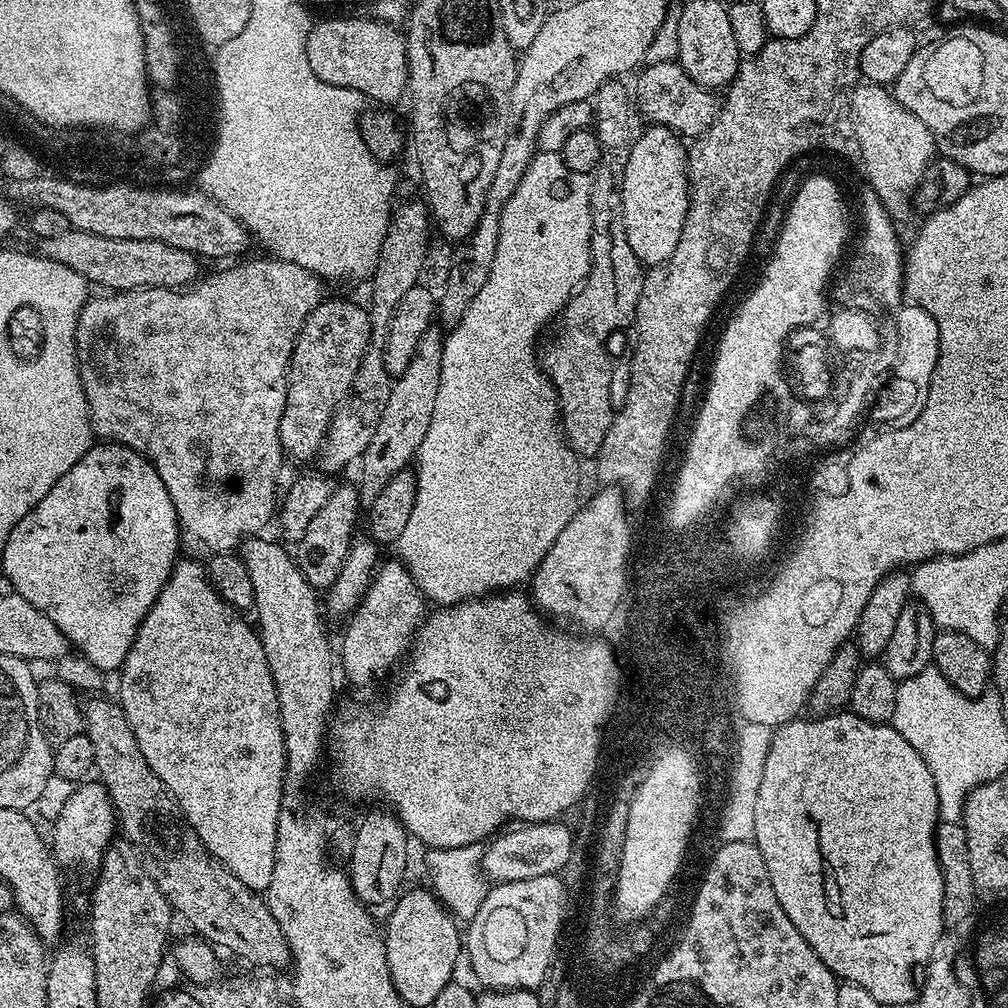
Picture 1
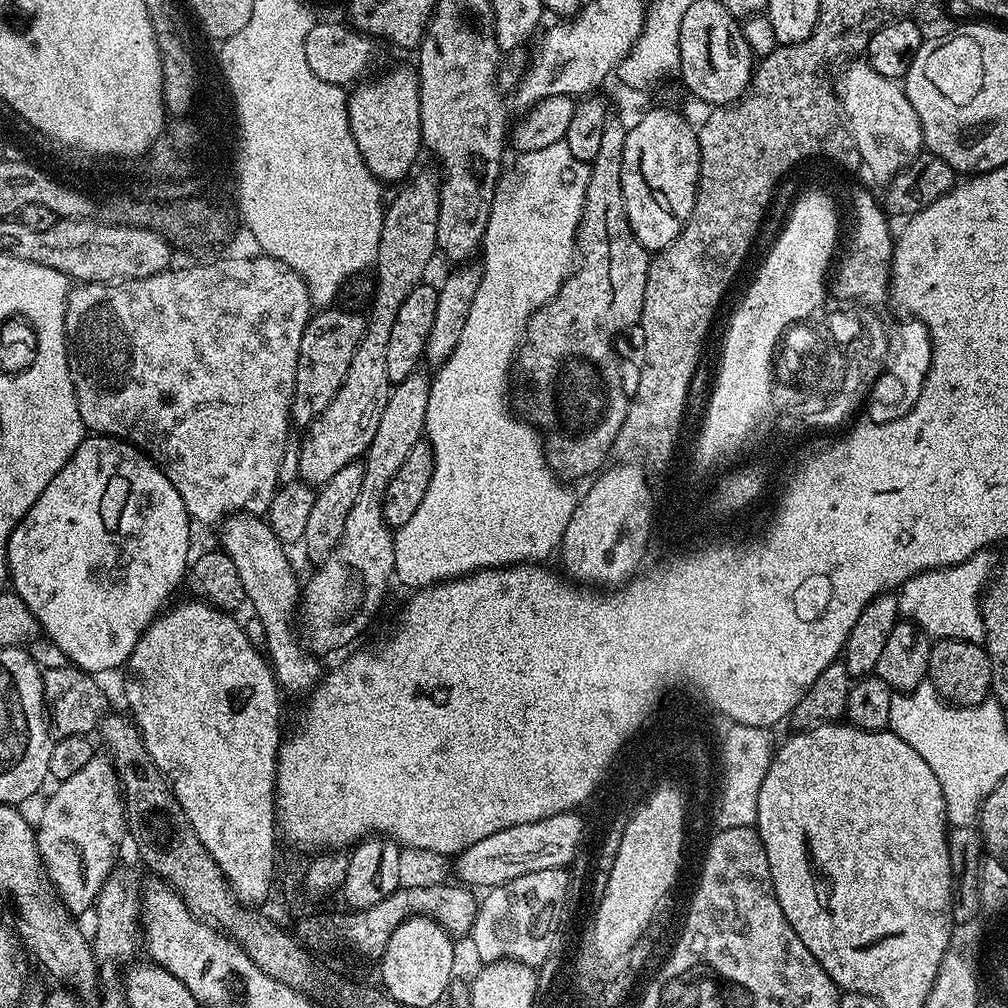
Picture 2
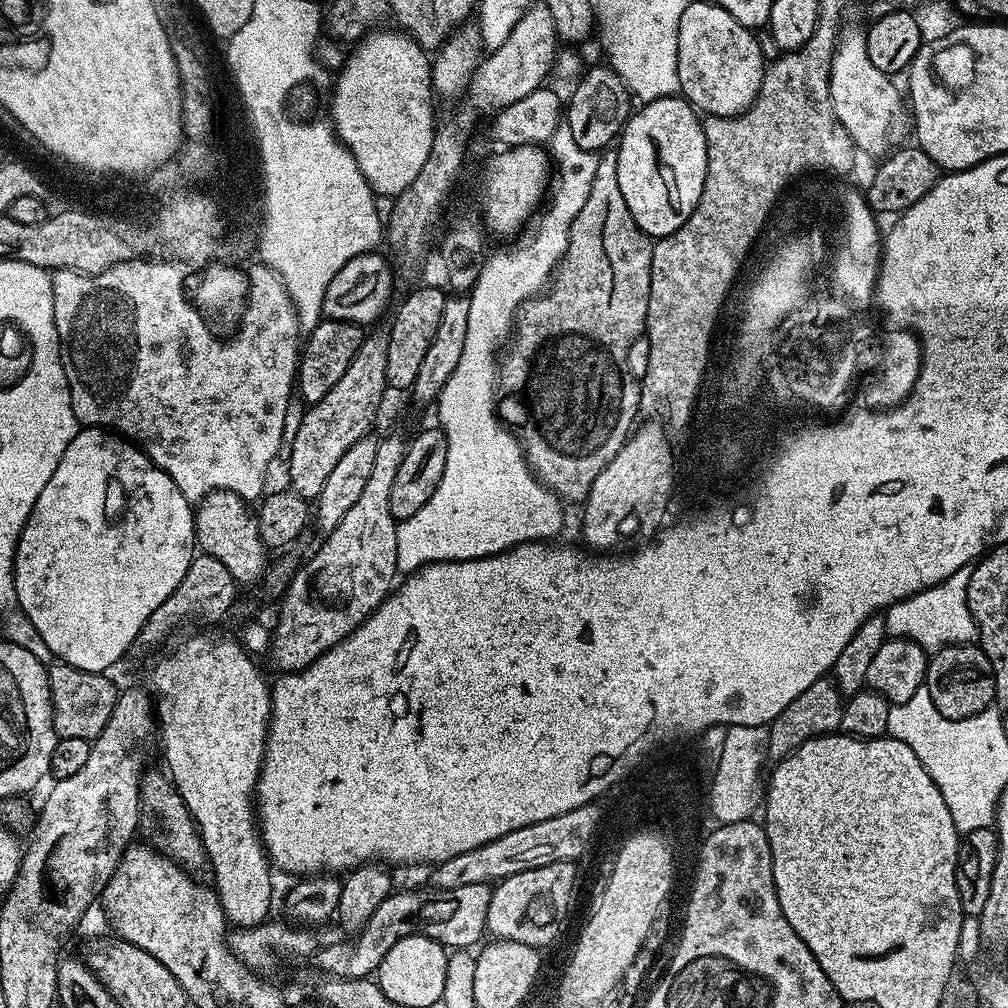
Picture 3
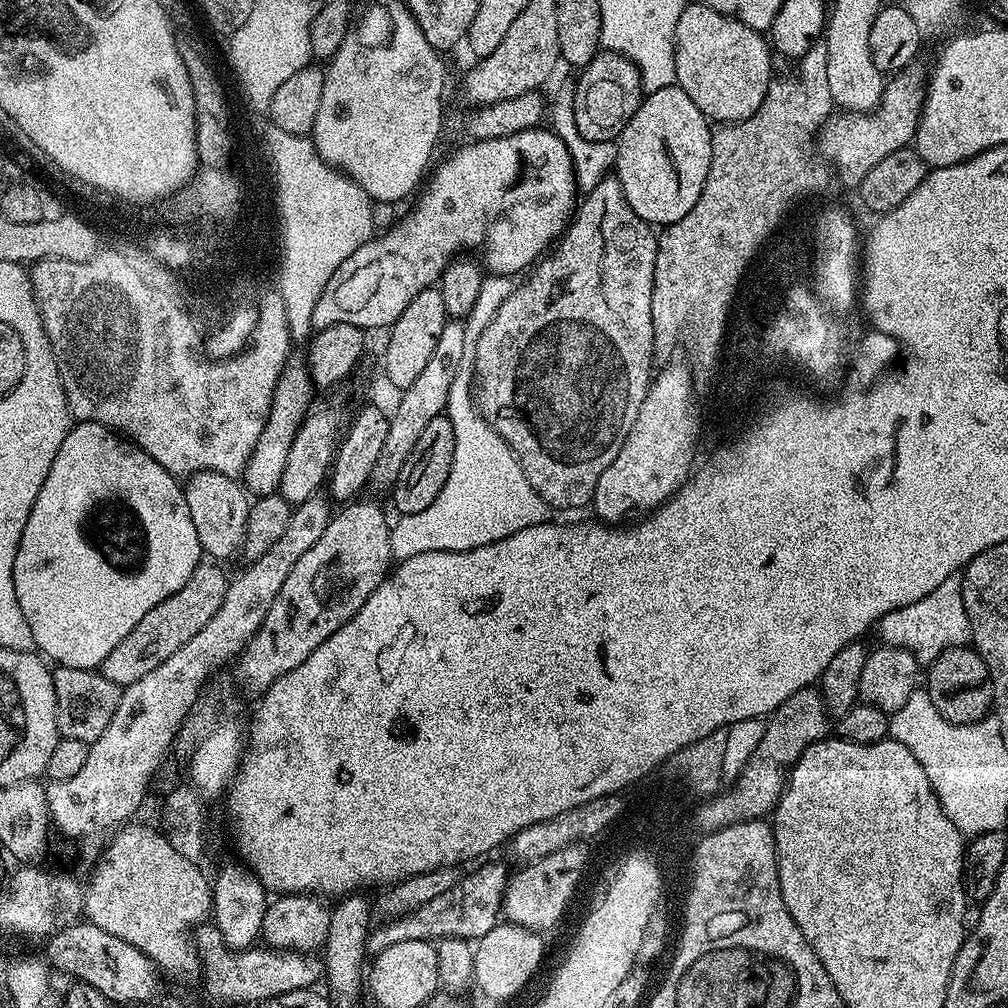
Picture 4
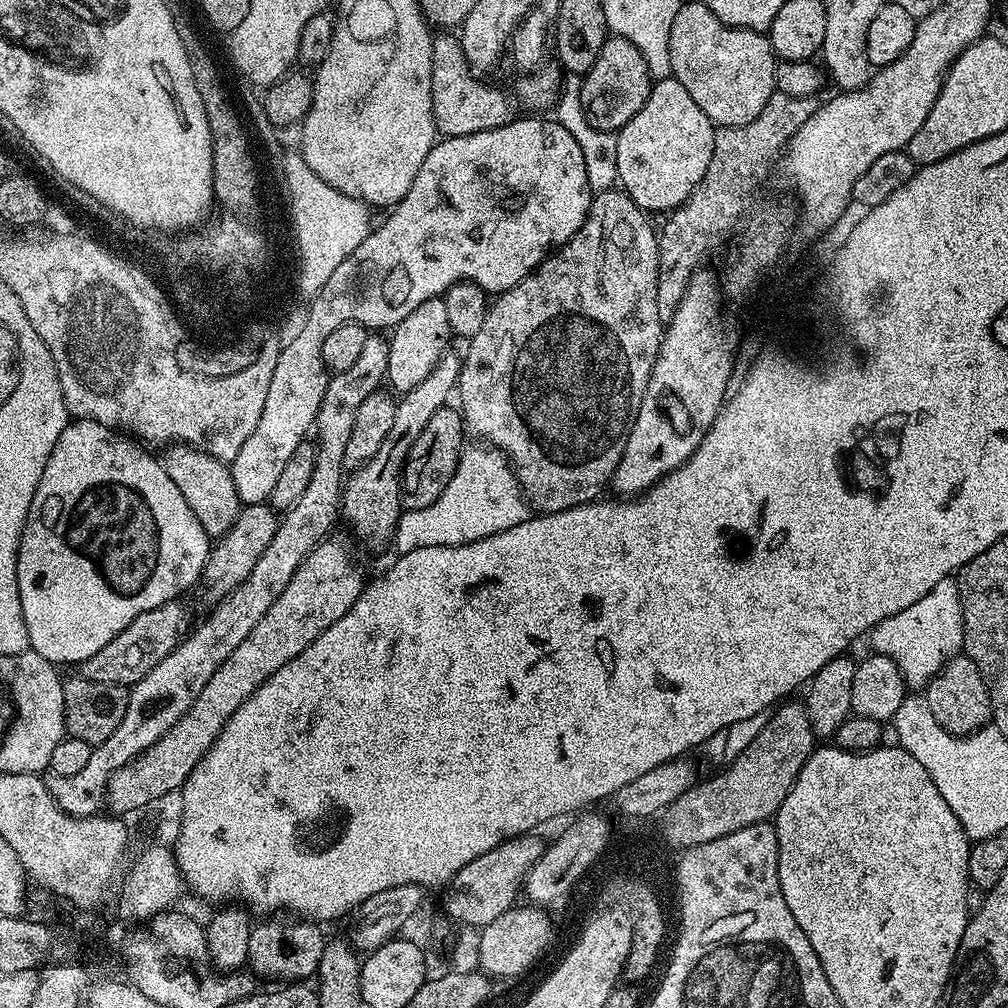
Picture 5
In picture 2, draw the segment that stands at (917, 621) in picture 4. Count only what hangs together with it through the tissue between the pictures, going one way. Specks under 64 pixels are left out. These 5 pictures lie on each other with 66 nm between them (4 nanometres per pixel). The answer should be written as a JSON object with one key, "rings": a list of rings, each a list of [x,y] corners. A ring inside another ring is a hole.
{"rings":[[[985,550],[966,558],[966,562],[949,568],[935,568],[918,574],[900,585],[900,615],[916,624],[936,640],[965,640],[978,645],[985,643],[982,593],[993,579],[998,564],[997,553]]]}

